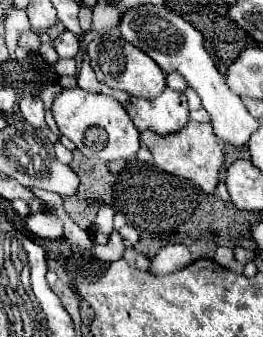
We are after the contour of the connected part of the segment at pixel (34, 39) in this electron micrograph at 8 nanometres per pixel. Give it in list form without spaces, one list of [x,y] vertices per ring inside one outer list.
[[[31,29],[23,31],[23,33],[19,35],[19,47],[25,47],[27,51],[33,51],[33,53],[37,53],[37,51],[39,51],[39,47],[41,47],[37,33],[35,33],[35,31],[31,31]]]

